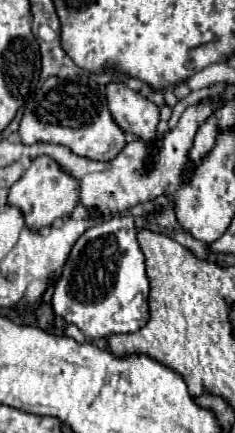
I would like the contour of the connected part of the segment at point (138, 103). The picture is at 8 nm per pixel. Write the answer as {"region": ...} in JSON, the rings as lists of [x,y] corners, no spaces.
{"region":[[[108,84],[106,86],[106,98],[108,108],[114,118],[114,122],[126,132],[134,134],[138,140],[146,142],[150,148],[150,154],[156,154],[156,126],[160,120],[160,110],[150,100],[140,96],[134,90],[124,88],[122,84]]]}

